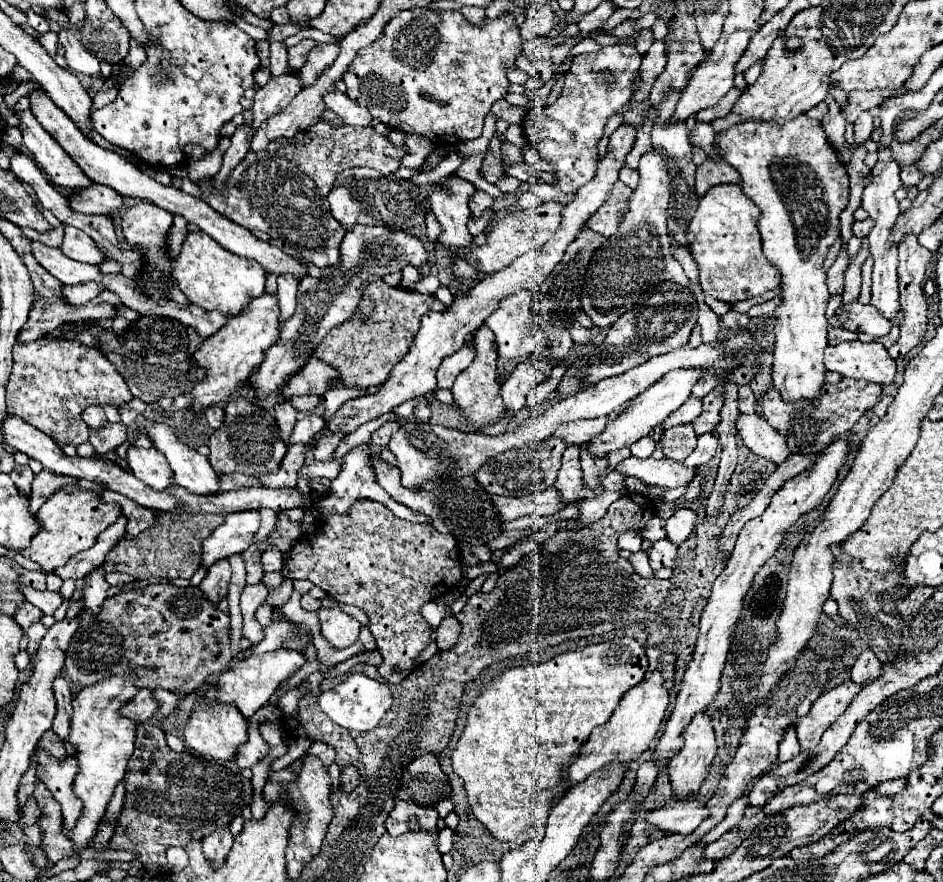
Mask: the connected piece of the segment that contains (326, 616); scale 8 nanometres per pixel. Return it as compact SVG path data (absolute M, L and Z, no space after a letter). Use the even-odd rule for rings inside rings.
M320 609L318 619L322 623L322 637L334 647L334 649L346 649L352 643L358 641L360 623L346 615L340 609Z

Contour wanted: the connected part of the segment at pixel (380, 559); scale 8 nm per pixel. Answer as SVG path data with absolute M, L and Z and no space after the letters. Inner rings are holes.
M360 499L360 501L356 501L356 503L352 505L352 509L350 509L348 515L328 515L328 517L320 523L320 527L324 529L320 535L316 535L316 537L314 537L314 535L302 537L300 545L294 549L292 559L288 561L290 577L292 577L292 579L310 579L316 587L320 587L322 591L326 591L326 593L328 593L332 599L336 599L338 603L346 603L346 605L356 605L356 607L360 607L360 609L368 615L368 629L370 629L370 633L372 633L374 639L376 639L376 649L378 649L378 651L382 653L382 657L384 657L384 663L378 667L380 675L382 675L388 683L398 683L398 681L402 681L402 679L414 669L418 653L420 653L422 649L426 649L428 643L430 643L432 627L430 627L428 621L422 617L420 607L422 607L424 603L434 601L436 597L448 593L448 591L454 589L454 587L458 585L458 581L462 579L462 573L460 573L460 551L458 551L456 539L450 537L450 535L438 533L432 525L416 525L416 523L410 523L410 521L402 521L402 519L394 517L394 513L392 513L388 507L384 507L384 505L378 503L378 501L370 501L370 499ZM394 667L400 667L402 673L394 673Z

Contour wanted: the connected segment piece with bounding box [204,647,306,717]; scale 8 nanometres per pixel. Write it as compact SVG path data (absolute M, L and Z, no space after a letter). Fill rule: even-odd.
M276 649L262 655L250 655L244 661L236 661L228 671L224 671L218 679L218 683L206 691L206 699L222 701L222 703L234 703L244 717L250 717L260 707L264 707L270 699L270 695L278 689L280 683L284 683L288 677L292 677L302 665L306 663L304 651L300 649Z

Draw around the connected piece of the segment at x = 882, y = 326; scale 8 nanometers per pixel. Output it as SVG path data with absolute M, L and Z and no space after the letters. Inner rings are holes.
M858 299L836 309L840 327L854 333L870 333L872 337L884 337L892 329L892 321L882 317L872 305L862 305Z

